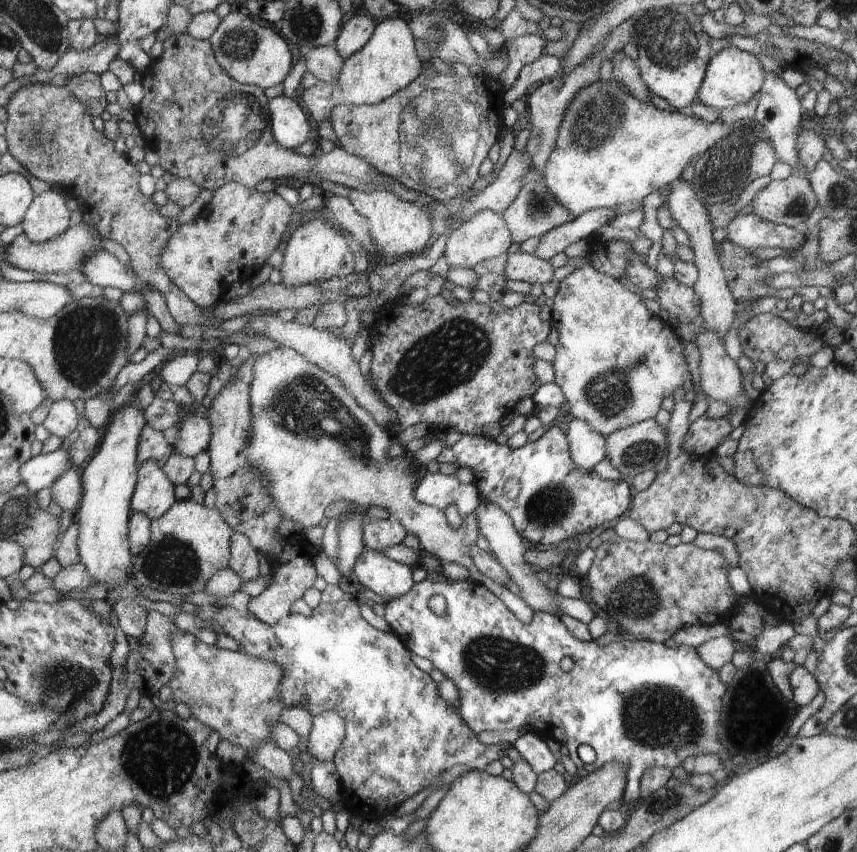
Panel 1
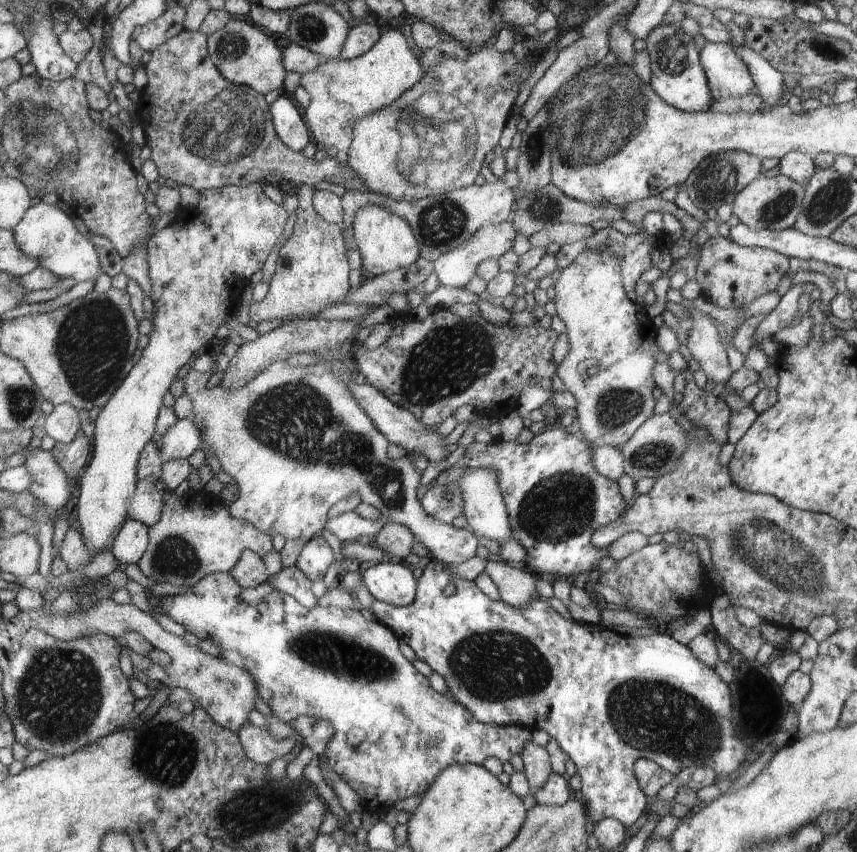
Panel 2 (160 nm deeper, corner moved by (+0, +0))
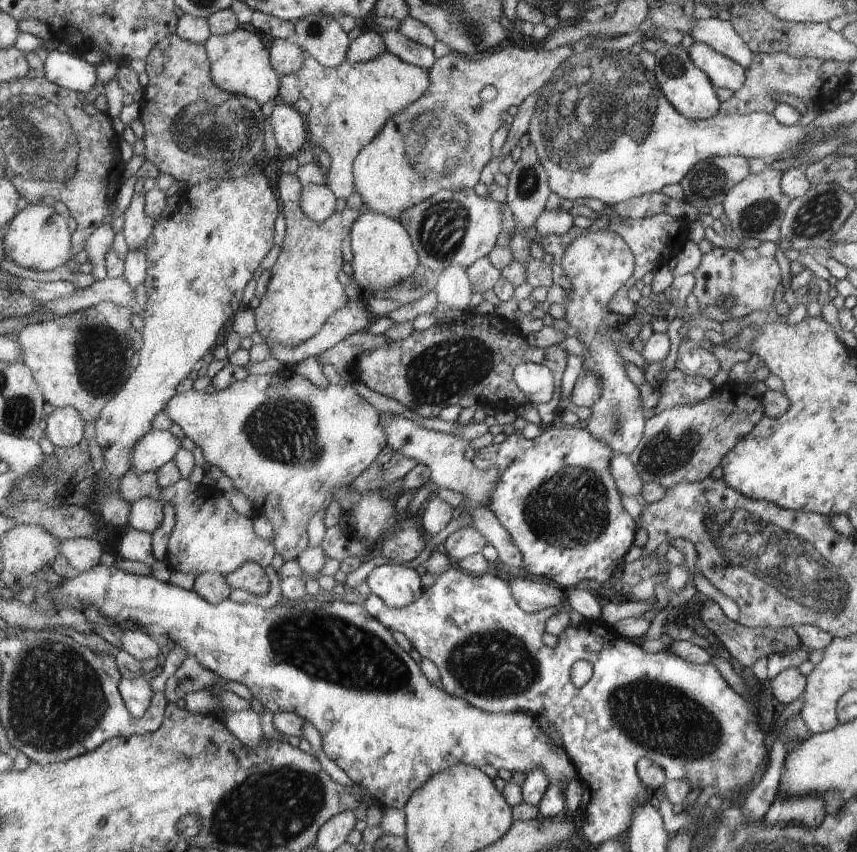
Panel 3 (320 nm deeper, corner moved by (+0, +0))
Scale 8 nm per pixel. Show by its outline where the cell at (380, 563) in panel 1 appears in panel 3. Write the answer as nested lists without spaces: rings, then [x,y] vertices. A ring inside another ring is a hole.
[[[378,565],[366,577],[372,593],[377,594],[389,607],[403,609],[422,595],[420,574],[408,566]]]

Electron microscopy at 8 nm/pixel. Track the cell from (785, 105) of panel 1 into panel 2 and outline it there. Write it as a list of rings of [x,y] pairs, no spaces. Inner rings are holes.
[[[748,45],[733,46],[736,54],[745,63],[755,86],[760,90],[760,96],[764,101],[764,108],[774,108],[776,102],[781,100],[780,92],[784,88],[783,73],[776,70],[768,60]]]

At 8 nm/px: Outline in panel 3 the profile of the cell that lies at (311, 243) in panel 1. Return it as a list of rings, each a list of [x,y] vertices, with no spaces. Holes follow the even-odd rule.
[[[282,173],[278,180],[278,194],[283,202],[283,213],[286,220],[285,238],[280,246],[280,254],[270,272],[270,279],[266,292],[260,299],[259,306],[253,310],[256,330],[267,343],[280,343],[281,345],[297,347],[315,336],[326,324],[328,317],[338,309],[348,304],[348,296],[344,294],[344,286],[340,284],[343,279],[340,270],[344,266],[342,260],[342,242],[348,238],[350,226],[362,214],[359,210],[346,207],[344,210],[334,211],[324,222],[314,222],[309,219],[300,208],[299,194],[303,184],[294,174]]]

